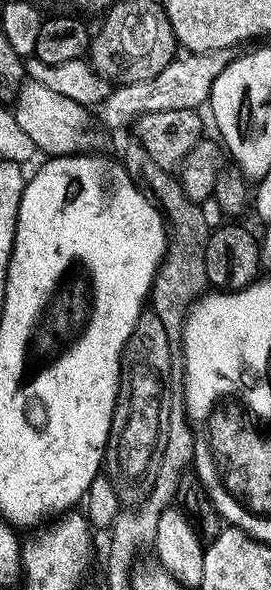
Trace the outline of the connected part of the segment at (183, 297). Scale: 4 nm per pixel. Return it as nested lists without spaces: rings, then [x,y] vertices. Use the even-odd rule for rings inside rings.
[[[121,133],[116,136],[116,158],[137,186],[153,200],[156,208],[165,221],[167,232],[167,246],[165,258],[157,269],[157,276],[153,278],[151,292],[151,310],[157,314],[159,321],[163,321],[163,329],[167,329],[167,337],[171,341],[182,338],[185,329],[185,319],[193,304],[206,294],[209,287],[207,277],[207,241],[209,240],[209,228],[203,221],[203,209],[200,203],[191,201],[187,193],[183,193],[181,180],[172,171],[165,171],[143,149],[143,145],[136,137]]]

